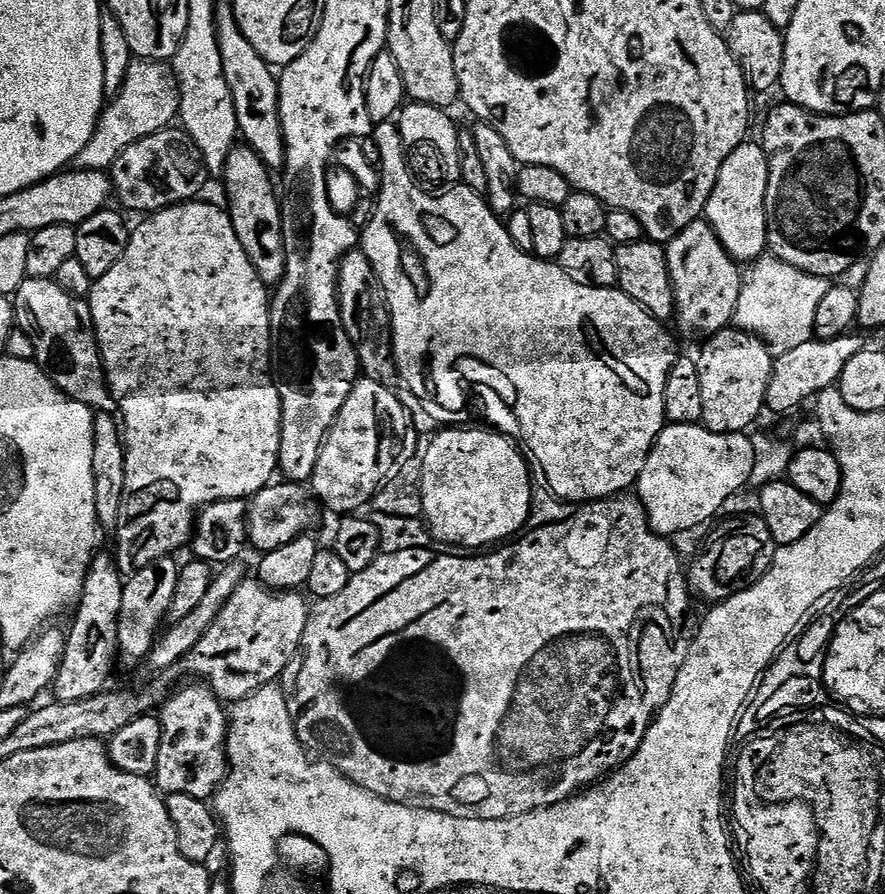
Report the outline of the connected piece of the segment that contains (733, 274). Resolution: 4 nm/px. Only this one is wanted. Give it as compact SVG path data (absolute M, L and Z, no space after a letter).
M701 218L694 221L686 230L682 230L673 240L667 241L668 269L672 279L672 289L676 299L675 323L680 323L680 328L688 336L707 338L721 332L733 323L732 315L738 306L738 294L742 279L742 268L732 255L722 246L718 234L708 225L707 219Z

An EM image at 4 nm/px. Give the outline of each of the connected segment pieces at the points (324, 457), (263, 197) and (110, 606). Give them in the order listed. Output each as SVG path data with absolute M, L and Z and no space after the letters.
M367 378L357 379L350 390L350 398L346 398L342 410L336 415L336 421L324 435L324 445L320 447L318 462L310 481L315 499L319 503L321 500L330 511L339 514L352 514L359 508L371 505L373 496L405 459L407 448L415 446L415 438L412 419L396 397L395 391Z
M236 146L226 158L222 175L224 188L228 191L226 211L232 218L234 232L246 250L246 258L254 266L260 281L265 286L275 286L284 276L286 266L286 246L284 245L284 213L281 197L276 197L272 185L273 173L262 162L262 158L247 146Z
M103 550L97 551L84 575L83 591L75 605L76 617L72 620L64 642L64 657L56 675L55 699L59 703L76 703L90 699L109 687L112 667L118 664L118 618L122 610L125 577L116 567L113 557Z

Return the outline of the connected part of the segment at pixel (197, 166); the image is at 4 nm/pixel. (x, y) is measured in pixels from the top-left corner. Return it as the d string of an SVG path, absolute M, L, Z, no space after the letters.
M169 126L134 142L119 154L110 169L112 191L115 199L120 199L121 209L129 208L132 212L151 214L164 208L173 208L175 204L186 204L197 199L196 196L210 181L202 151L195 145L194 138L180 126Z

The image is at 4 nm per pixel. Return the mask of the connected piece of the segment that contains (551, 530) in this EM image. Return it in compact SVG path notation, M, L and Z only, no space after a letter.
M632 494L591 501L576 510L569 520L544 524L533 532L527 532L515 542L505 543L487 554L451 556L448 550L439 552L435 547L422 550L415 546L400 548L397 552L385 551L376 557L373 564L366 566L366 570L355 573L342 594L329 600L316 600L309 611L300 643L300 673L296 676L296 689L290 692L290 707L298 738L308 746L316 740L317 746L325 752L321 753L335 763L336 769L350 782L370 790L370 794L395 804L406 804L409 808L429 808L463 820L505 820L539 808L549 808L577 795L597 783L602 774L611 773L626 763L638 746L642 746L648 727L670 698L682 664L658 664L658 670L662 668L664 672L658 674L658 688L654 688L654 680L650 680L652 674L646 676L646 688L638 682L622 682L620 698L620 682L614 686L614 669L603 668L604 660L596 652L576 652L576 636L605 636L610 646L626 644L628 626L636 609L656 603L662 586L682 575L680 560L672 549L673 541L652 531L643 502Z

